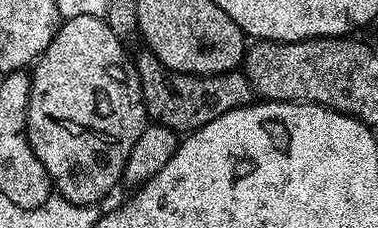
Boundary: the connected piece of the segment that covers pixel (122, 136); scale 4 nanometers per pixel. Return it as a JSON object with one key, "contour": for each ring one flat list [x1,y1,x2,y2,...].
{"contour":[[71,17,64,20,58,27,51,45,41,54,31,67,31,97,27,109,27,135,31,141,31,147,35,149,35,155,39,161,43,161,43,167,47,169,49,179,53,182,56,194,62,199,72,203,87,203,90,205,100,204,100,199,112,189,118,182,122,182,127,165,127,157,131,157,131,149,135,149,135,141,145,132,147,116,145,114,145,102,141,92,141,82,137,72,137,64,128,55,126,44,121,43,119,37,112,31,110,25,102,17]]}

